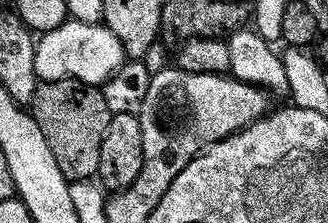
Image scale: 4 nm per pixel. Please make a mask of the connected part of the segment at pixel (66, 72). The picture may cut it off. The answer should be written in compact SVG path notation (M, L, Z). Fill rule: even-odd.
M66 20L63 25L37 38L36 75L39 81L59 81L65 77L75 77L89 85L101 86L103 81L121 68L124 62L122 44L108 31L105 25L93 21Z

